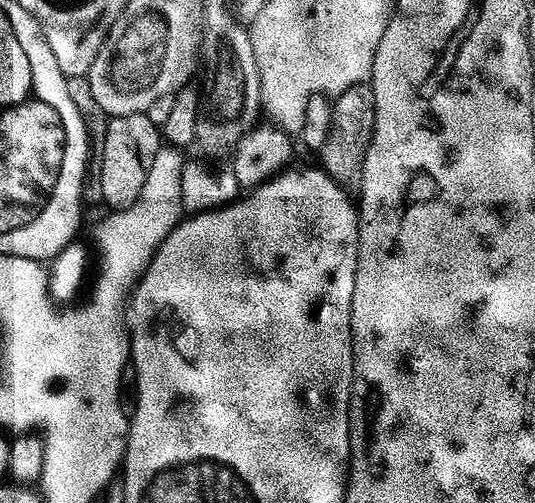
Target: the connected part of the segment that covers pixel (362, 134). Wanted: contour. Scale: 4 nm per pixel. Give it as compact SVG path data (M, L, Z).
M365 82L350 86L345 92L335 97L332 108L332 125L328 128L328 137L320 148L319 167L346 190L359 189L366 162L366 150L374 134L374 90L371 83Z

